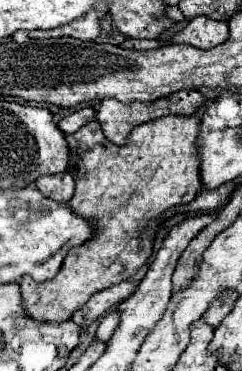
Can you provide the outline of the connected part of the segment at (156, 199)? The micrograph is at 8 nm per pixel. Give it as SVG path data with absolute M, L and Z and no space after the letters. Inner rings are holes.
M168 115L144 125L138 125L132 135L128 137L128 143L124 147L112 145L98 121L86 123L80 127L80 131L66 135L66 141L70 145L70 165L68 173L76 181L74 197L68 201L70 209L78 213L80 217L88 219L94 225L94 235L90 241L70 249L66 255L58 275L50 281L36 283L32 277L24 277L20 283L22 293L22 311L28 317L36 317L38 321L68 321L74 311L78 311L94 293L114 287L126 279L130 279L152 255L152 243L156 237L156 229L162 221L164 211L190 203L198 191L202 189L200 175L198 175L198 151L196 151L196 139L200 133L200 117L178 117Z

